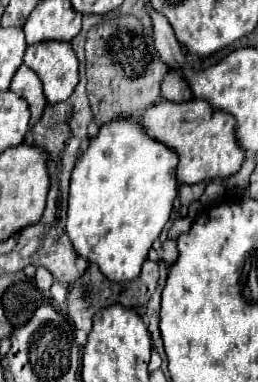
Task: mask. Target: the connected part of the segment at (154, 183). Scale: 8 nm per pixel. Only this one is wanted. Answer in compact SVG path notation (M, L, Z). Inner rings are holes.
M124 117L110 121L110 125L102 125L98 135L90 139L88 149L78 157L74 173L70 177L66 233L76 253L90 263L96 263L110 281L130 281L138 277L148 249L160 237L160 231L170 219L172 205L178 195L176 165L178 153L174 153L174 149L162 145L160 141L154 141L154 137L150 137L136 119L126 121Z

